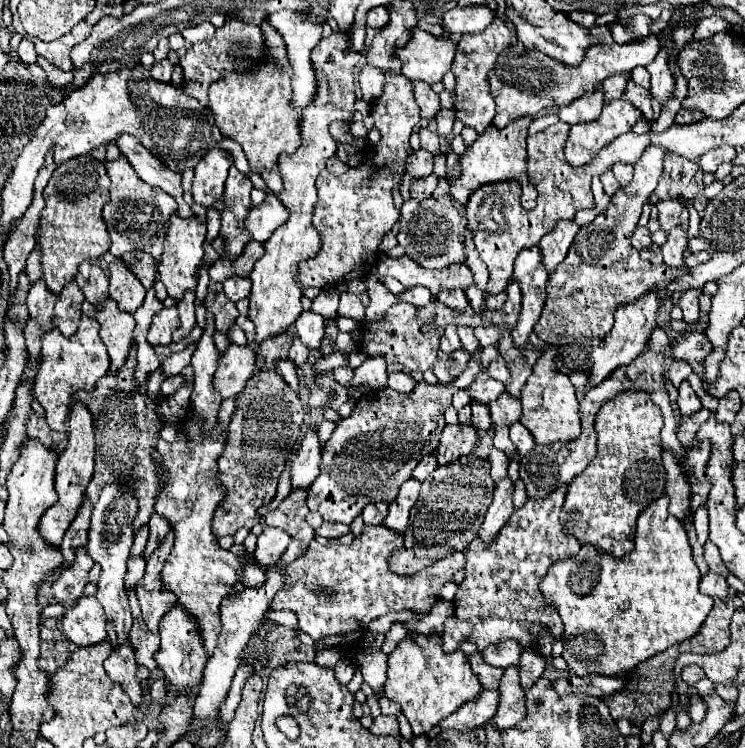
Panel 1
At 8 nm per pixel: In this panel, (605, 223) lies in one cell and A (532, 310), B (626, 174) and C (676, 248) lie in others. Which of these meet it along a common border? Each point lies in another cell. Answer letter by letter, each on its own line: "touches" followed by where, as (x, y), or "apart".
A: touches (544, 303)
B: touches (632, 177)
C: touches (672, 266)

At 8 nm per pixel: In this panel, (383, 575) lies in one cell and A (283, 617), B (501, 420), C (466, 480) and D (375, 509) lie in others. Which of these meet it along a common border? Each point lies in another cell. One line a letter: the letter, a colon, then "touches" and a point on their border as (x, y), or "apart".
A: touches (288, 610)
B: apart
C: touches (391, 555)
D: touches (373, 525)

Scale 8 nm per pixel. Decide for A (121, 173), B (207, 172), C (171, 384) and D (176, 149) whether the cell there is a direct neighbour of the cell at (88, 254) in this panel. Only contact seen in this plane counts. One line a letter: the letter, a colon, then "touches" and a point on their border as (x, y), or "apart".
A: touches (106, 228)
B: apart
C: apart
D: touches (75, 157)

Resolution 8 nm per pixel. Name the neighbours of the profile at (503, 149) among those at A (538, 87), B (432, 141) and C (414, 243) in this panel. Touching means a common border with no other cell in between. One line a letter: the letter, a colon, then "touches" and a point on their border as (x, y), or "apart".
A: touches (511, 121)
B: apart
C: touches (454, 197)

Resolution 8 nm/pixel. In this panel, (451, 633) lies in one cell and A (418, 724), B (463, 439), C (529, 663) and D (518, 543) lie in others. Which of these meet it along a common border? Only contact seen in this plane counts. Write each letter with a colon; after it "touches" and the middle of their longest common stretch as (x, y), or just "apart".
A: touches (442, 646)
B: apart
C: apart
D: touches (465, 620)

